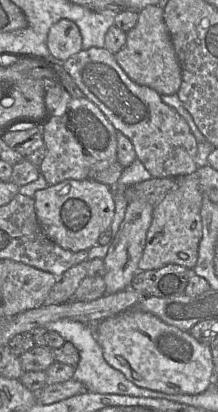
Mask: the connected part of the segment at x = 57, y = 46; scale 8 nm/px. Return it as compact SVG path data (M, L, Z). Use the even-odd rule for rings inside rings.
M61 19L53 24L47 36L47 48L50 58L56 62L64 62L80 52L82 36L75 22Z

